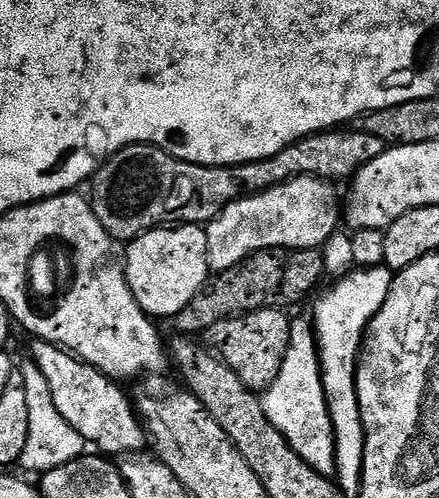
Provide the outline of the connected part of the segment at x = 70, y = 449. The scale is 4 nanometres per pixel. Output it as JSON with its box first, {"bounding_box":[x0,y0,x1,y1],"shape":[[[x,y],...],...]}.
{"bounding_box":[20,363,88,475],"shape":[[[37,363],[21,366],[20,372],[24,375],[24,388],[28,391],[29,425],[28,425],[28,447],[24,447],[21,468],[28,472],[41,475],[52,471],[56,467],[66,465],[70,461],[83,456],[88,446],[83,437],[70,426],[68,419],[56,411],[56,403],[52,399],[52,391],[48,387],[48,379],[40,371]]]}

